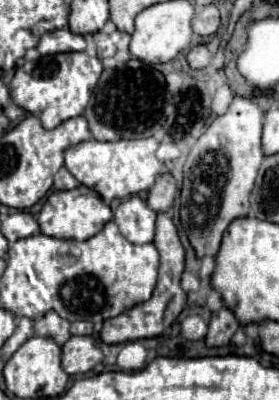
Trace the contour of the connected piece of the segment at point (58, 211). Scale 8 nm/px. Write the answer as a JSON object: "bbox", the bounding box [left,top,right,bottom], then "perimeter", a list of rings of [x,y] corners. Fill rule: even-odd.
{"bbox":[39,186,113,240],"perimeter":[[[79,186],[75,190],[63,190],[53,192],[47,202],[43,204],[43,210],[39,214],[39,228],[45,236],[53,238],[71,238],[71,240],[89,240],[97,232],[103,230],[103,226],[111,220],[113,212],[109,204],[93,190]]]}

